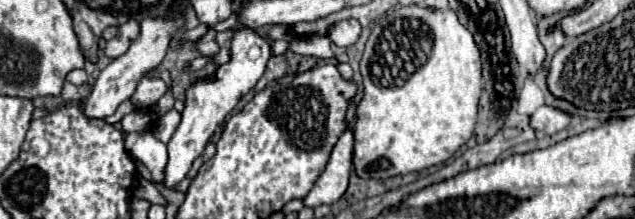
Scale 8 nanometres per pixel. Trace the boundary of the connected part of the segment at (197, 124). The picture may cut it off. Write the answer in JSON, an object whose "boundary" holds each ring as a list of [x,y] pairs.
{"boundary":[[[243,26],[235,30],[235,36],[231,40],[231,62],[219,66],[215,78],[195,82],[187,90],[185,110],[181,114],[183,116],[181,124],[175,130],[175,134],[171,136],[171,140],[167,142],[169,160],[167,160],[167,166],[163,170],[163,186],[173,190],[187,176],[195,158],[199,158],[203,154],[209,138],[215,132],[215,128],[235,108],[239,98],[245,96],[259,82],[259,78],[265,72],[265,66],[267,66],[269,58],[271,58],[271,46],[263,36],[259,36],[257,32],[253,32],[249,28],[243,28]]]}

